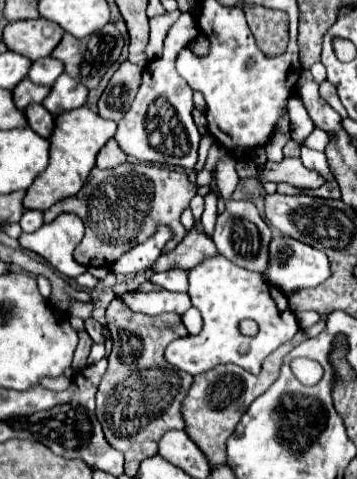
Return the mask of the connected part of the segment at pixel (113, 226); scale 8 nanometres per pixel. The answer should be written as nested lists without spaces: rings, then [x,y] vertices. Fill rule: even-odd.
[[[215,142],[209,149],[204,169],[197,174],[194,183],[189,181],[185,171],[167,171],[145,163],[123,163],[105,171],[95,167],[81,193],[59,201],[45,211],[45,223],[55,221],[61,213],[73,213],[81,217],[85,225],[85,237],[75,249],[75,261],[85,267],[109,267],[107,263],[115,263],[133,245],[149,239],[159,225],[167,225],[173,231],[173,239],[169,241],[169,249],[173,249],[185,237],[185,227],[179,221],[181,213],[189,209],[191,199],[197,195],[197,188],[205,185],[206,177],[213,175],[217,161],[227,152],[225,147]]]

